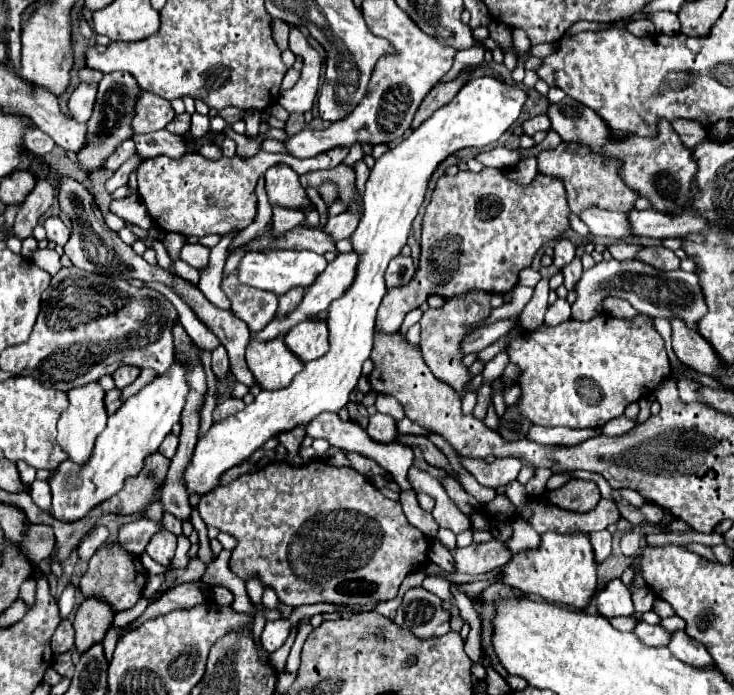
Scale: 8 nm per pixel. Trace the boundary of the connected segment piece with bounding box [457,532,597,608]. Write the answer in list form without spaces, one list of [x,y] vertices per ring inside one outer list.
[[[545,532],[541,534],[541,544],[535,550],[523,550],[517,556],[513,556],[511,562],[503,566],[503,570],[492,579],[457,584],[457,590],[461,590],[467,598],[471,598],[477,592],[483,592],[490,585],[500,582],[509,584],[525,594],[535,594],[539,598],[545,598],[547,602],[561,602],[573,608],[583,608],[589,604],[597,588],[595,566],[597,564],[595,564],[587,534],[583,532],[571,532],[571,534]]]

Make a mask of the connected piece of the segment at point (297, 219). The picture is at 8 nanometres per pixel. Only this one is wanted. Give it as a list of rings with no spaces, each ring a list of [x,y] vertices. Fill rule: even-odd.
[[[275,208],[273,210],[273,222],[275,222],[277,232],[287,232],[289,228],[305,224],[305,216],[303,216],[303,212],[295,212],[295,210],[283,212],[283,208]]]

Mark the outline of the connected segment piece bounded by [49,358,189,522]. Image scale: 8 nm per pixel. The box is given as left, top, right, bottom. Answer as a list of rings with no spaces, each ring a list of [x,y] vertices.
[[[175,358],[165,376],[155,376],[153,382],[141,388],[135,396],[127,398],[123,406],[109,416],[107,428],[97,436],[93,456],[87,464],[79,466],[71,460],[61,462],[57,476],[49,482],[53,492],[53,516],[57,520],[75,522],[83,518],[91,508],[117,494],[123,488],[125,478],[141,472],[145,456],[157,452],[165,436],[171,434],[171,428],[181,420],[181,412],[189,394],[187,376],[187,364]]]

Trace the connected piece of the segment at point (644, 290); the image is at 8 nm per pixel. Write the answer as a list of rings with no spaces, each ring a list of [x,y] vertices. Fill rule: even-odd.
[[[603,260],[595,264],[591,270],[585,270],[579,284],[575,286],[577,300],[573,304],[573,318],[575,320],[591,320],[603,310],[603,298],[617,296],[627,300],[639,314],[651,318],[665,318],[665,320],[683,320],[689,330],[697,330],[697,320],[705,316],[705,296],[701,296],[701,284],[697,274],[689,274],[683,270],[657,270],[641,260]]]

